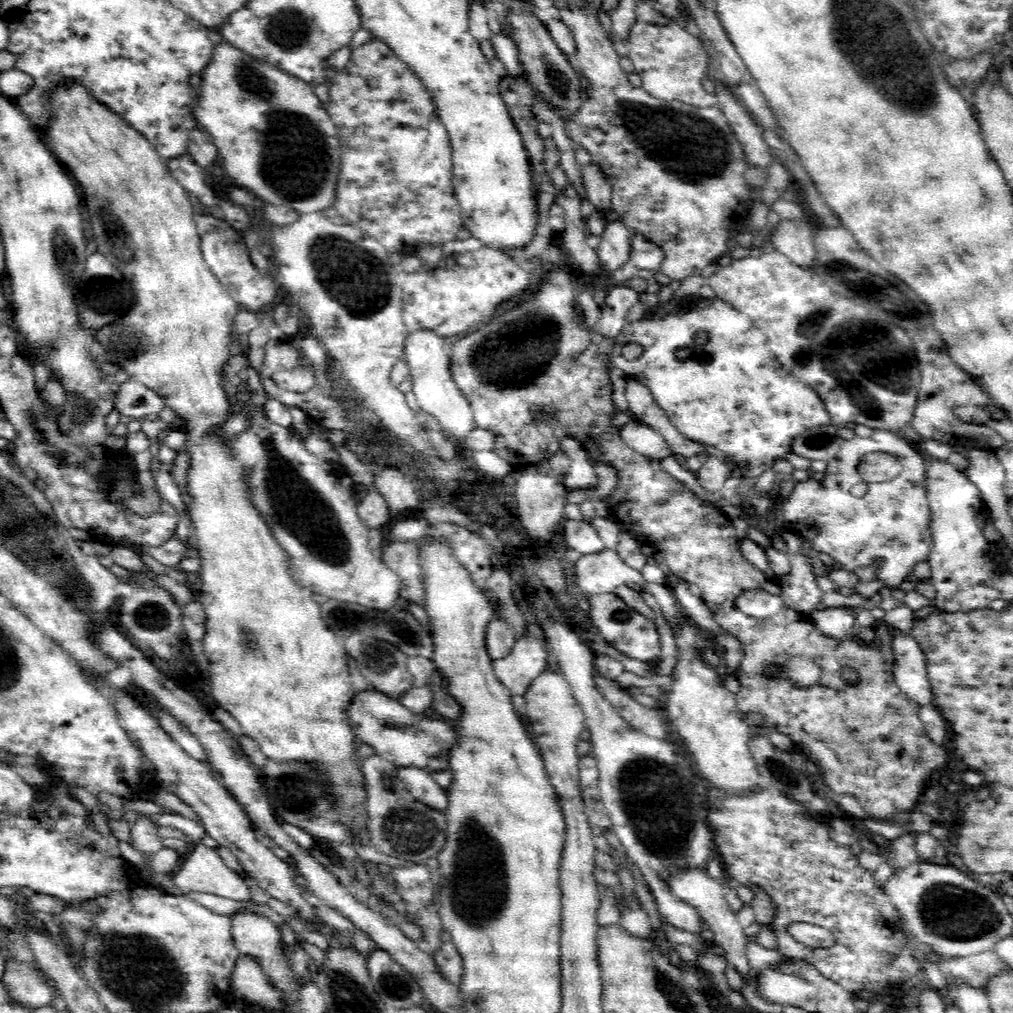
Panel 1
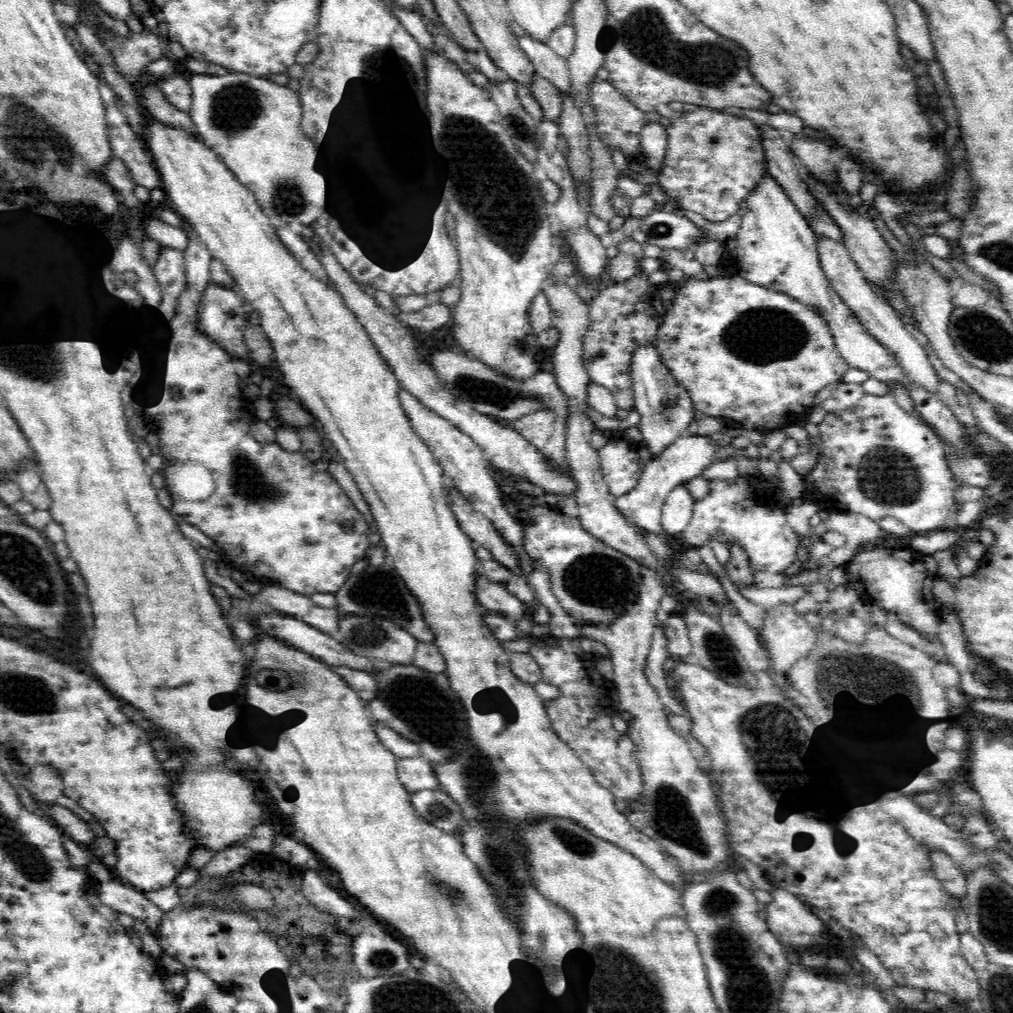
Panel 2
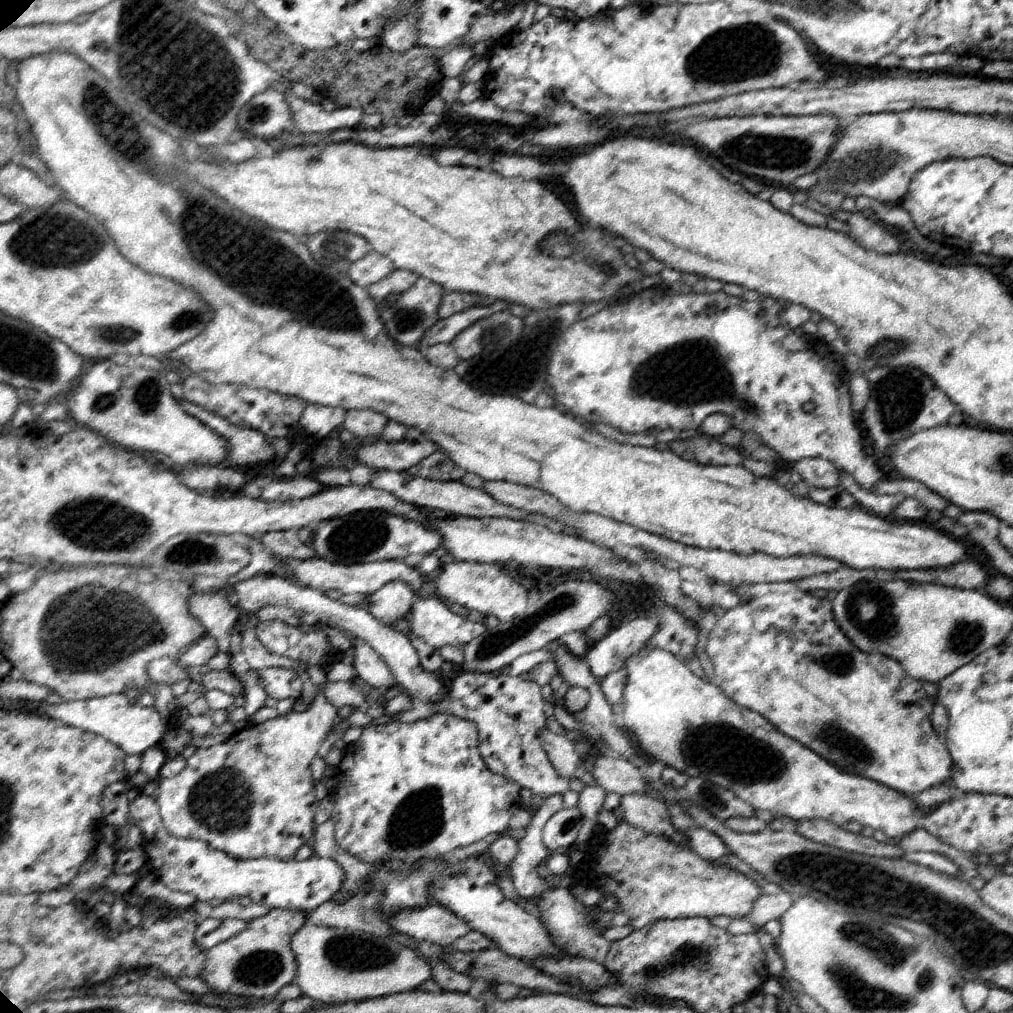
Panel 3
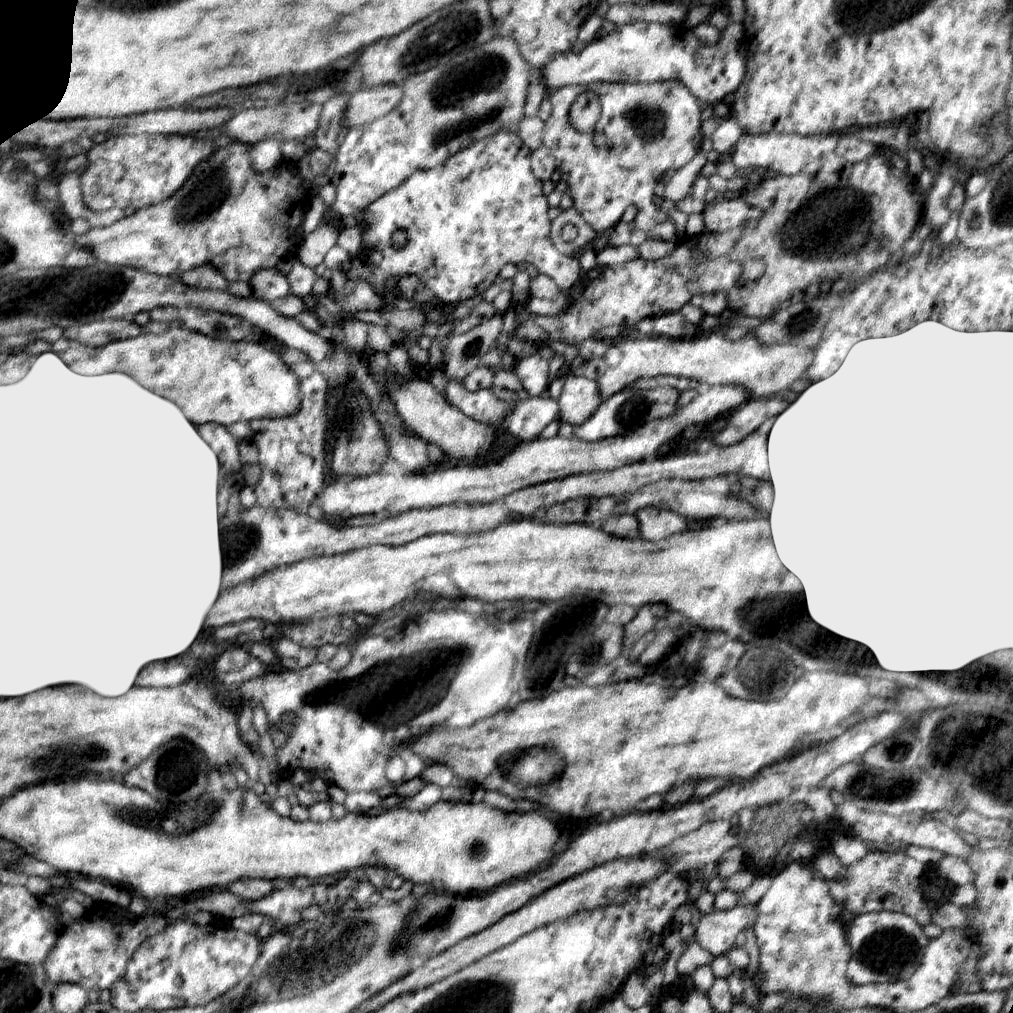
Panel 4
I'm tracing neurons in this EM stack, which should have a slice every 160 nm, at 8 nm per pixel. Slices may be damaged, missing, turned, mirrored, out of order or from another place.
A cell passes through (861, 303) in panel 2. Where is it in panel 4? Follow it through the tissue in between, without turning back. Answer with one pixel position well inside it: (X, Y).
(366, 105)

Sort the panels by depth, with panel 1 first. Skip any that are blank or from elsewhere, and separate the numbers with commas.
1, 4, 3, 2

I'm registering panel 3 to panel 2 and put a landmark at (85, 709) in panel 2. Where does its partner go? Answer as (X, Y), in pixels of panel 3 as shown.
(656, 83)

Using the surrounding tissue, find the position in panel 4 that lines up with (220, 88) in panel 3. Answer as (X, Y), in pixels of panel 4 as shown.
(939, 773)

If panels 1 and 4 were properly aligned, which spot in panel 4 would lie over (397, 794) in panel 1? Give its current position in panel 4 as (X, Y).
(723, 674)

